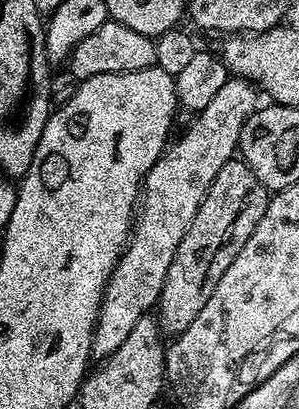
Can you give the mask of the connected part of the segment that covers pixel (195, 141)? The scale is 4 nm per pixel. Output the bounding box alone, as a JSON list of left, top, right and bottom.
[92,78,258,361]

